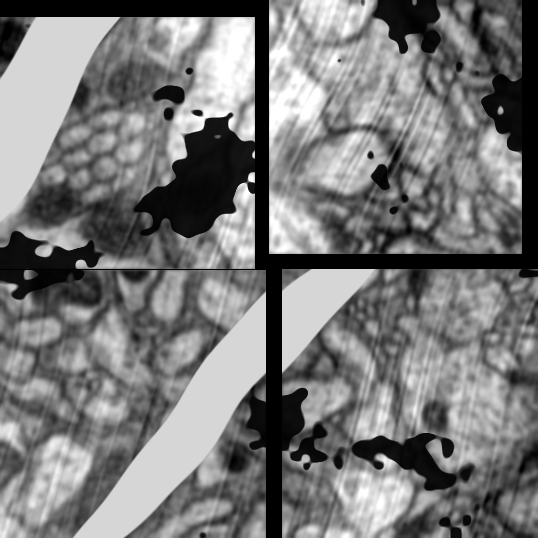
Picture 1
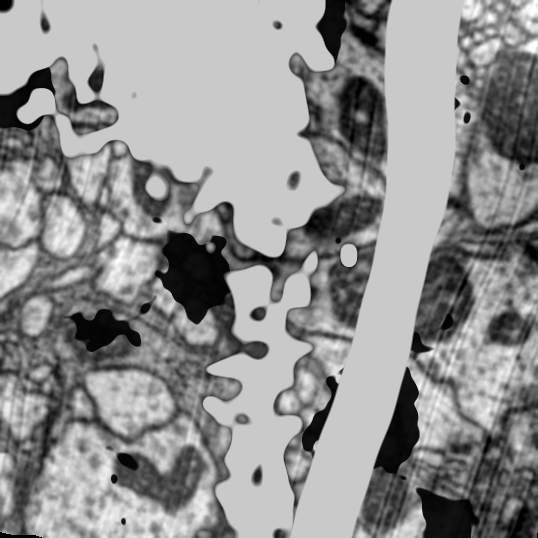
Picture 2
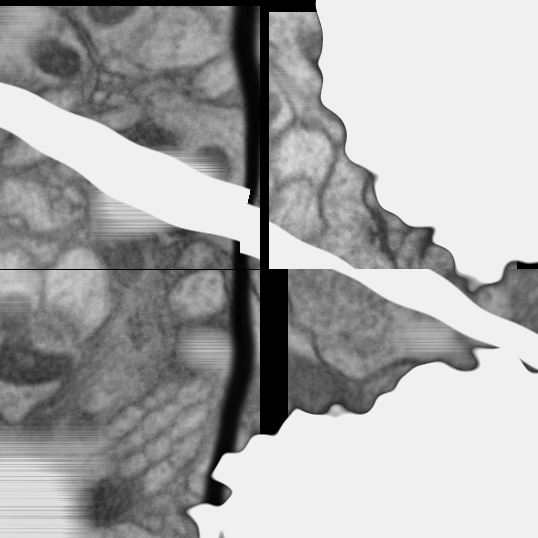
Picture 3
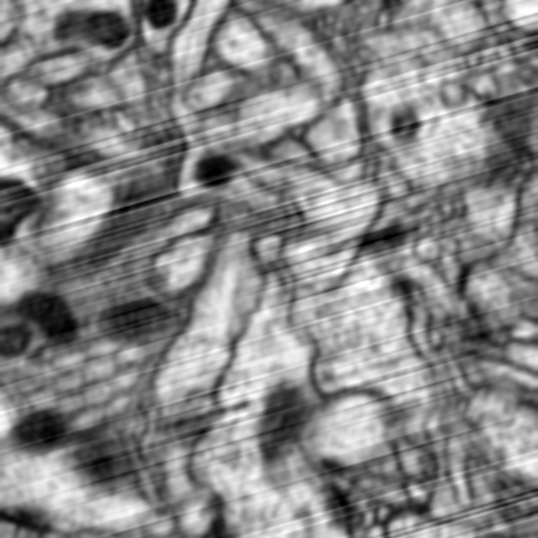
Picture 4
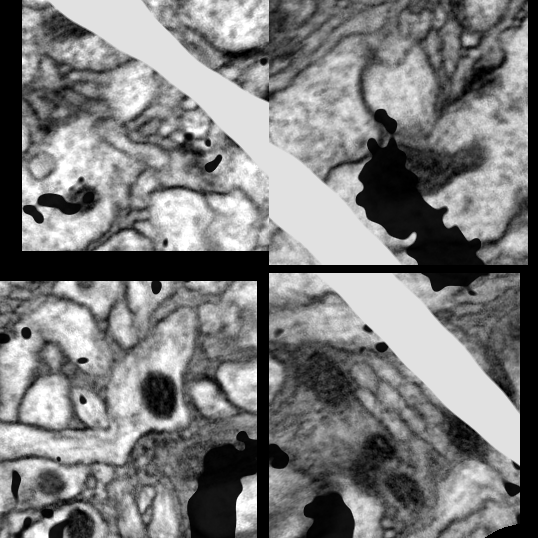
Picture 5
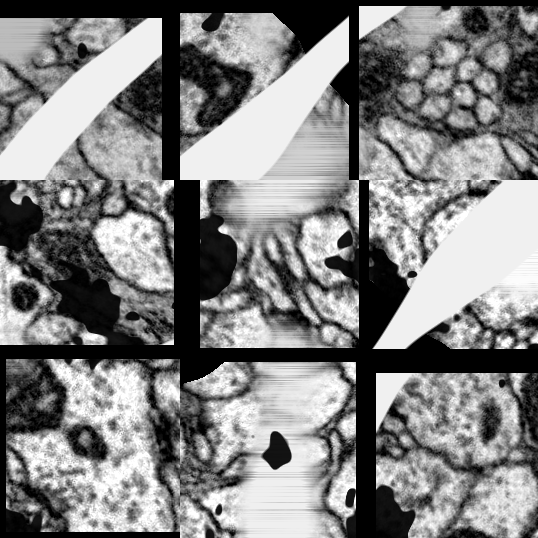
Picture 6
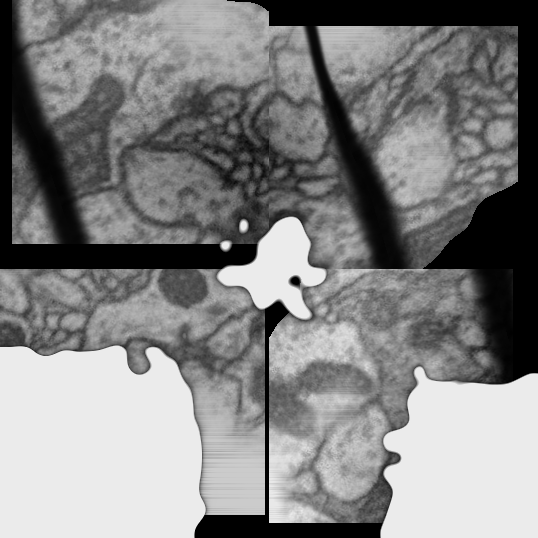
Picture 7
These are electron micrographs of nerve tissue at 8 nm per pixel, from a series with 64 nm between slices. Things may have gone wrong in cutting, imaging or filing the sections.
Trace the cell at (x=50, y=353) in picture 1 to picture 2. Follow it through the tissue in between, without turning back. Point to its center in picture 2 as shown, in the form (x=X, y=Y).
(x=35, y=314)

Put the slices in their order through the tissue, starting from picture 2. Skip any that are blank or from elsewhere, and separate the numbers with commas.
2, 6, 3, 7, 5, 4, 1

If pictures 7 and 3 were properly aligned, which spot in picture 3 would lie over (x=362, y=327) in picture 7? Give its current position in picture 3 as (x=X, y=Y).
(x=25, y=419)

